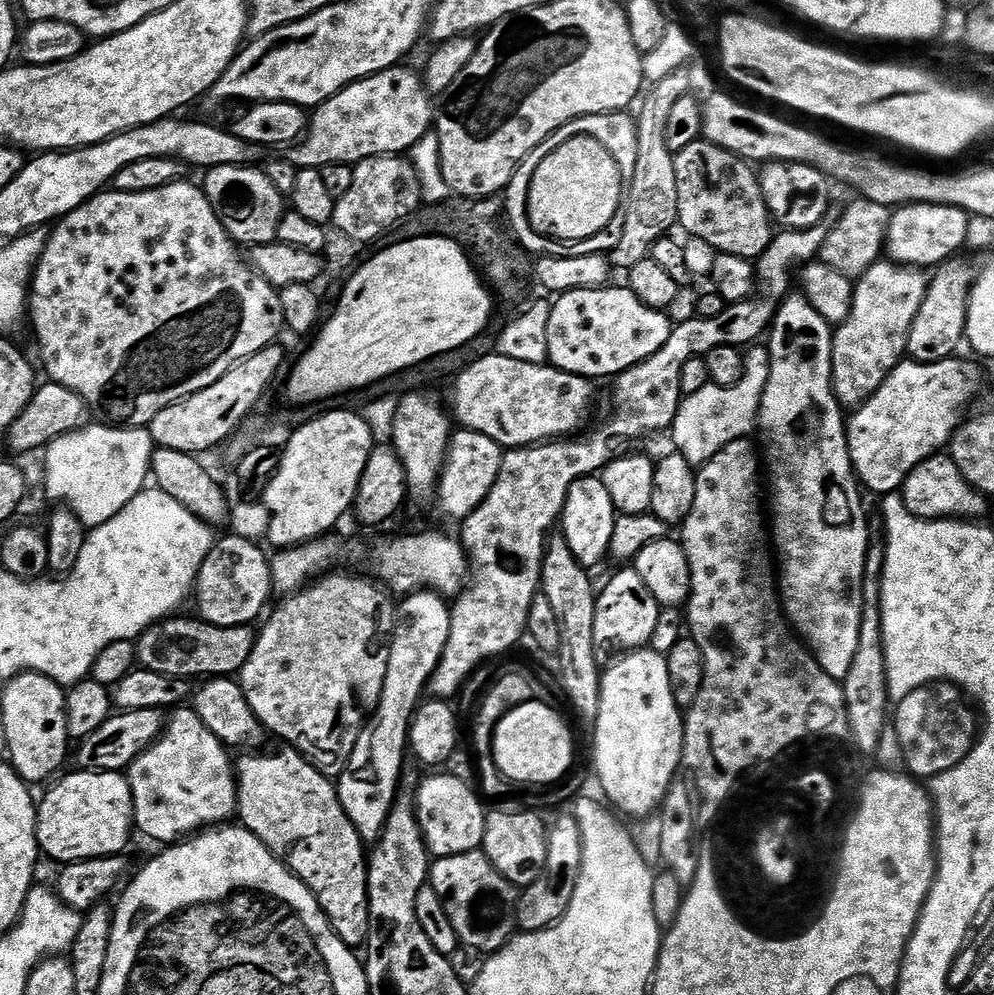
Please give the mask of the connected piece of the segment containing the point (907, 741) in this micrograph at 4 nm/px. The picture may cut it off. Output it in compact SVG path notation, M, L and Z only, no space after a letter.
M937 682L906 694L895 705L894 727L902 746L904 768L913 777L931 778L964 763L978 739L978 712L968 703L969 697L959 684Z

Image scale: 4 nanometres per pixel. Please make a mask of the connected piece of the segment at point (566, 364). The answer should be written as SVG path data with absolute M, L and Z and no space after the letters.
M627 286L610 287L571 289L569 292L559 293L551 301L550 326L546 326L548 364L551 367L586 376L596 382L599 381L599 376L621 376L626 370L630 370L630 366L638 366L638 362L650 358L650 354L658 354L658 350L666 346L666 338L670 338L674 327L673 321L668 321L669 313L646 306Z

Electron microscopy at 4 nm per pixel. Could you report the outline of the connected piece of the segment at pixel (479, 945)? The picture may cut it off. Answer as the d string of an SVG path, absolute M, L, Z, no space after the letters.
M484 851L435 857L430 864L430 886L442 898L465 949L473 948L483 954L500 952L517 935L521 889L498 874Z

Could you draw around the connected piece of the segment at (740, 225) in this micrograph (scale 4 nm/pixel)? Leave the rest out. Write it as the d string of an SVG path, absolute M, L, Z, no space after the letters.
M703 138L695 140L674 156L674 178L678 186L678 214L676 219L679 227L684 227L696 240L709 244L713 253L734 254L738 258L746 258L753 262L770 246L774 235L774 224L768 215L768 207L762 198L760 181L757 173L752 172L753 165L725 148L714 146Z

